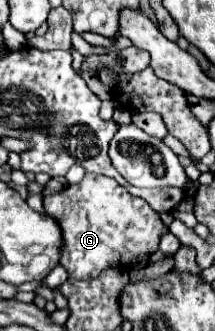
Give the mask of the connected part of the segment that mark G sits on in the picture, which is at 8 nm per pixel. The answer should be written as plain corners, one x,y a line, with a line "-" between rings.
86,174
82,182
72,184
72,186
68,186
66,190
62,190
58,194
44,196
44,210
46,210
46,214
54,216
58,220
60,228
62,228
64,248
62,248
60,264
68,270
68,276
76,278
76,280
92,280
102,270
106,270
110,266
130,266
132,258
136,258
140,254
156,252
160,236
168,230
162,224
158,212
154,212
148,206
148,202
128,194
112,178
100,176
100,174

